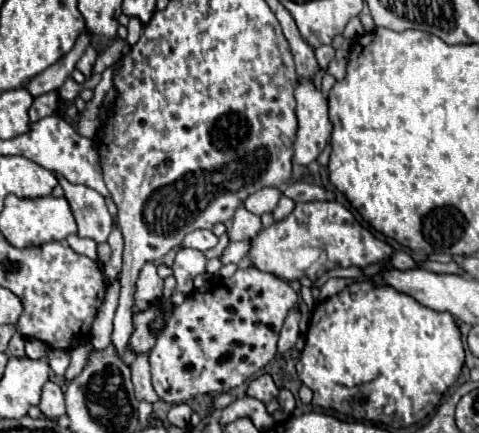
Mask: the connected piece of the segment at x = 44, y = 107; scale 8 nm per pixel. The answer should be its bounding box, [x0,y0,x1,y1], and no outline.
[30,92,58,122]

